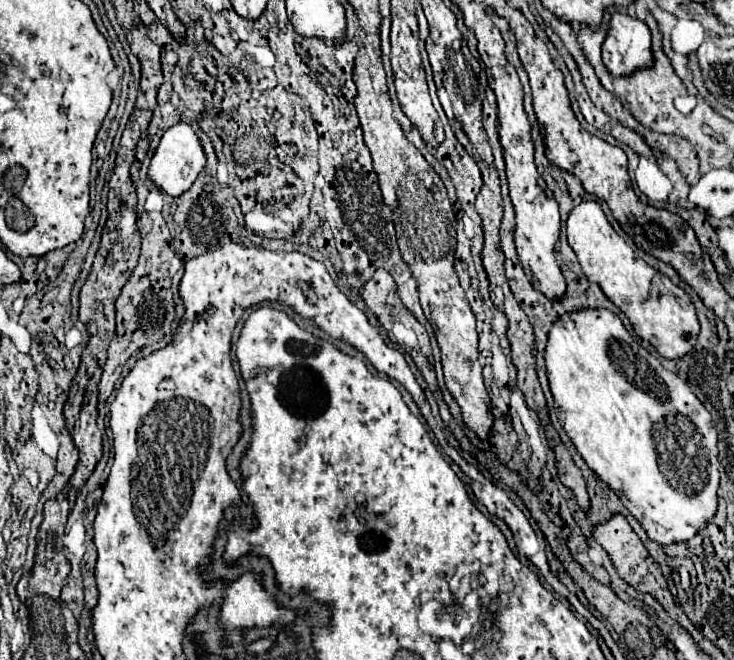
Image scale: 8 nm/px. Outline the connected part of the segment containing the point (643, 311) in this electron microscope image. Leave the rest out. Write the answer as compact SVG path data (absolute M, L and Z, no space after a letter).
M582 202L570 212L568 244L576 252L586 278L602 288L602 292L628 316L634 332L650 342L660 356L676 360L694 348L698 340L698 318L690 296L668 276L648 266L614 232L598 202Z

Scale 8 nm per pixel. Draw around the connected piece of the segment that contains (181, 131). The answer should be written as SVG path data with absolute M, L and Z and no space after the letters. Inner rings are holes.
M178 122L178 124L174 124L172 128L168 128L164 132L164 136L162 136L154 156L152 156L152 162L150 162L150 168L148 168L148 176L166 194L176 198L176 196L180 196L182 192L186 192L194 184L194 180L204 170L204 166L206 166L206 152L204 152L202 142L198 140L198 136L196 136L196 132L192 130L190 124Z

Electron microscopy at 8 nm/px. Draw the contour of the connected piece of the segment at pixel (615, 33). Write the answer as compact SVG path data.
M612 12L608 36L602 44L602 60L608 72L612 76L624 76L630 74L632 68L652 66L652 52L648 48L648 26L624 12Z

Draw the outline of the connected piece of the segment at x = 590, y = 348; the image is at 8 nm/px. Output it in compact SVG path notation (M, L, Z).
M578 310L572 314L560 316L556 322L552 322L552 328L548 332L548 344L544 350L544 360L546 360L546 370L548 370L548 380L550 380L550 392L556 402L556 414L570 436L572 444L576 446L578 454L586 460L586 464L620 496L622 504L630 510L630 514L644 526L646 534L650 540L656 540L658 544L672 544L672 542L686 542L690 540L716 512L716 488L718 488L718 432L714 428L710 412L704 408L704 404L692 394L692 390L682 382L674 372L666 370L648 350L640 348L632 334L624 328L622 320L612 314L610 310Z

